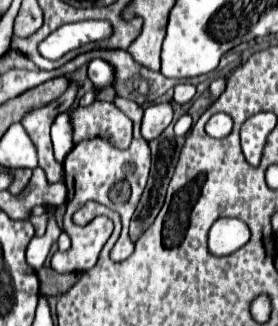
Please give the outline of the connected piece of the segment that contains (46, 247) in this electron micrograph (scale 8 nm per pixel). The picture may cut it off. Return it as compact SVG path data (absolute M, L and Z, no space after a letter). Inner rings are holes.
M46 206L46 214L48 214L48 226L46 226L46 234L38 240L32 240L28 244L28 252L26 252L26 260L28 264L32 264L34 270L40 270L44 266L44 260L48 258L48 252L50 252L50 246L58 240L60 236L60 228L54 220L54 208L52 206Z

